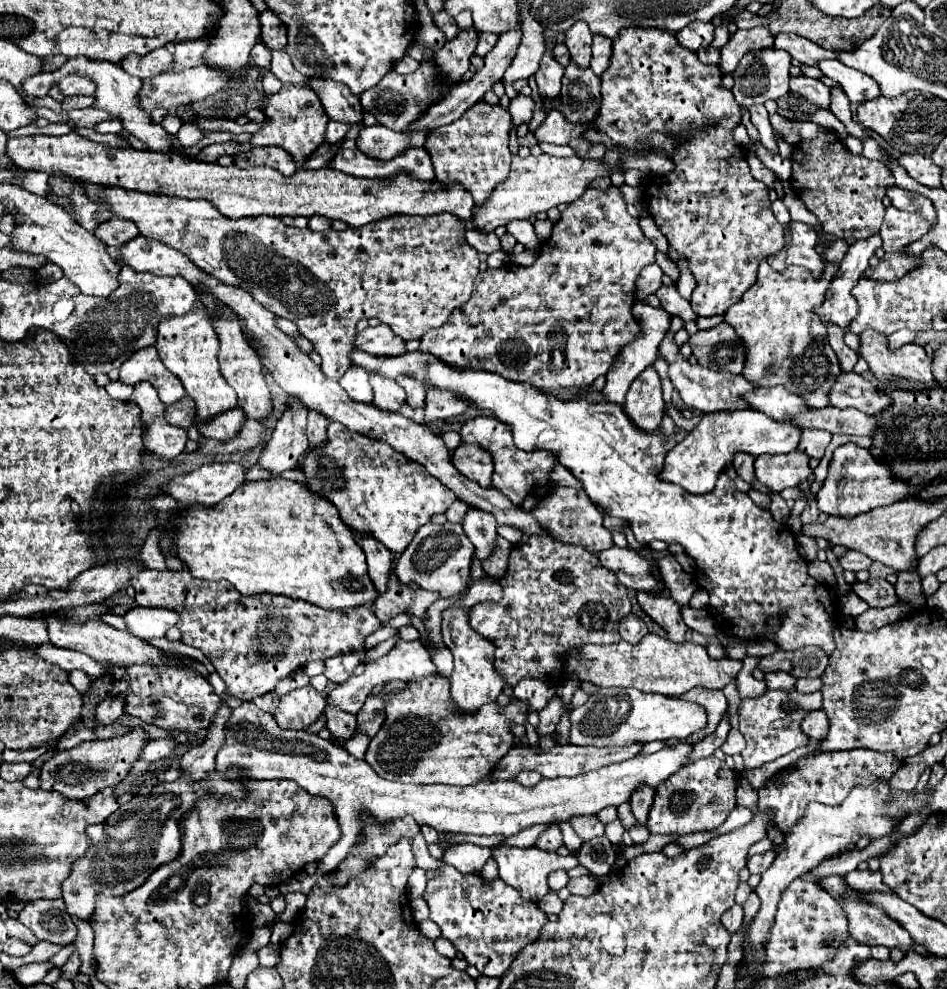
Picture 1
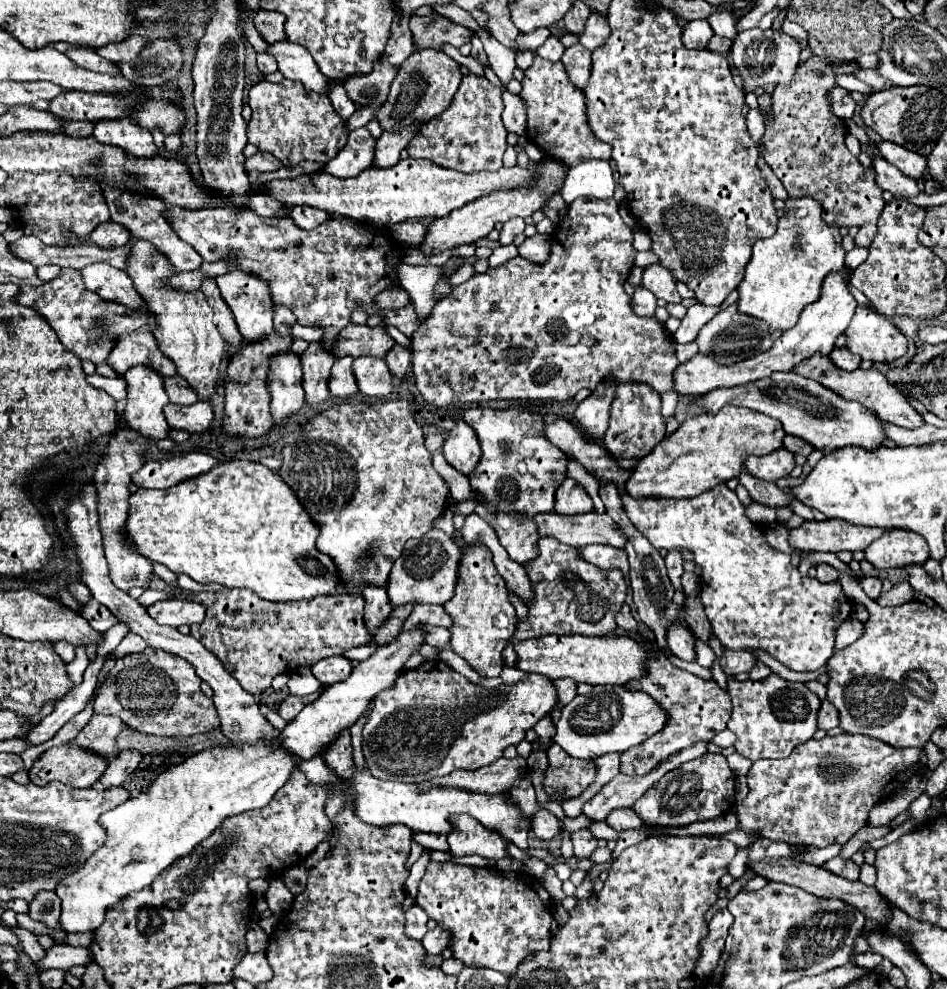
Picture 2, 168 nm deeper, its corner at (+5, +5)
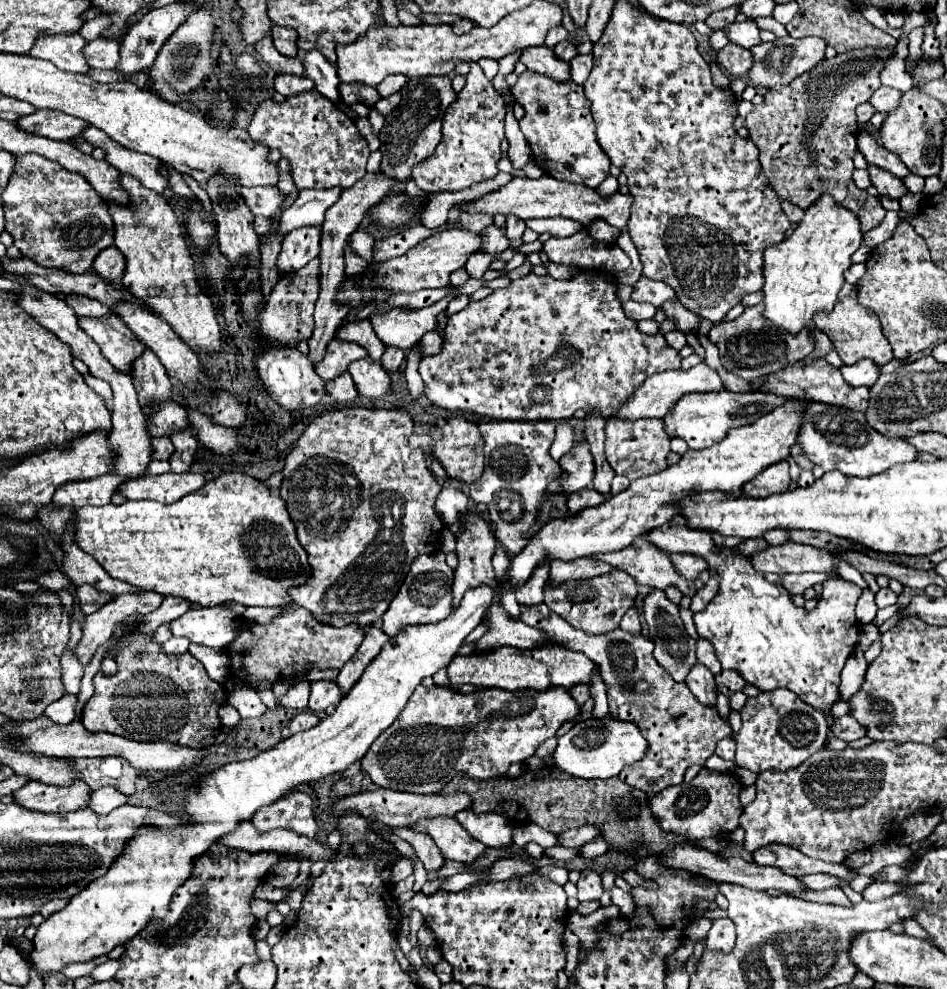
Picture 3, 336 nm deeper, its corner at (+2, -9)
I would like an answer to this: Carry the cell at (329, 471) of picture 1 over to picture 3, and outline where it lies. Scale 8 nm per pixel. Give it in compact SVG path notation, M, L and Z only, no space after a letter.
M367 408L329 410L329 412L323 412L321 416L313 418L313 422L305 428L303 436L299 438L297 446L285 458L283 484L281 484L279 492L281 492L281 498L287 504L291 520L293 520L297 532L299 532L297 534L299 542L307 550L309 564L313 568L313 576L309 578L309 582L303 584L303 586L291 588L289 594L291 594L291 598L293 598L293 602L297 606L303 606L305 610L309 610L319 622L333 624L333 626L345 626L345 624L351 624L351 622L359 624L359 626L375 624L385 614L385 610L389 608L389 602L395 598L401 582L405 580L405 574L409 572L411 560L421 556L421 554L431 554L431 552L439 550L439 540L441 540L441 532L443 532L443 520L435 512L435 500L437 500L439 492L443 490L443 484L427 468L423 450L421 448L413 448L409 444L409 436L413 434L413 426L415 426L413 416L407 410L367 410Z

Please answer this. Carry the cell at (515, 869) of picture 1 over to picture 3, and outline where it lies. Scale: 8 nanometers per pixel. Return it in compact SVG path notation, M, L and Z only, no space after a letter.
M439 816L431 820L419 820L411 828L419 832L429 832L429 836L439 846L441 854L449 860L473 864L481 854L487 852L487 846L475 840L455 818Z

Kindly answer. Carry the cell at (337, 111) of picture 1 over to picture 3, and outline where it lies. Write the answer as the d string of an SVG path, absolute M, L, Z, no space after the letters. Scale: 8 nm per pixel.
M265 36L257 46L255 46L259 58L277 74L293 74L293 76L303 76L305 74L305 68L301 64L299 58L287 58L287 56L281 56L275 48L273 48L273 42L271 42L271 36Z

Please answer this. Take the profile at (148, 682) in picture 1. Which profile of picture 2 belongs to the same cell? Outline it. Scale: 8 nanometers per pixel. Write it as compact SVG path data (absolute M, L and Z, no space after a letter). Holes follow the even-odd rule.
M146 648L138 654L126 654L106 674L94 696L94 714L118 716L126 726L156 736L194 736L220 726L212 698L200 690L202 680L194 667L176 654ZM178 680L178 686L176 686ZM182 684L182 686L180 686Z

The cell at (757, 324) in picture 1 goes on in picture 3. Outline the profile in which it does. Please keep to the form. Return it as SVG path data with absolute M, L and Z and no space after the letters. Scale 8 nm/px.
M821 196L805 210L803 220L791 236L777 246L765 248L763 316L795 336L811 326L813 314L831 312L845 284L843 272L851 266L851 254L861 246L861 238L857 216L841 204L835 204L831 196Z

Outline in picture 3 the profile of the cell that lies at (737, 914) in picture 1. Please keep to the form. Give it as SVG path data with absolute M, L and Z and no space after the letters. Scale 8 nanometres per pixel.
M729 918L715 920L713 928L709 930L705 938L705 950L711 952L731 952L735 944L735 926L729 922Z

